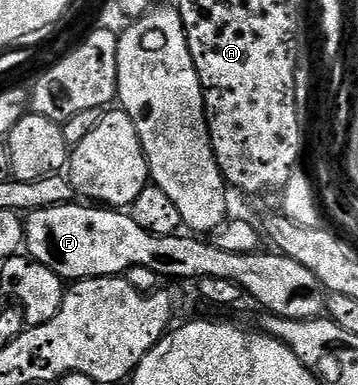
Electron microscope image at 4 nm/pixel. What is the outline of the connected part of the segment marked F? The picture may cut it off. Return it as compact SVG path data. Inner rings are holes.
M80 204L76 206L48 206L46 209L33 210L27 215L24 224L24 245L28 257L46 264L50 272L54 272L65 280L79 280L82 278L99 278L112 280L117 276L124 276L132 268L148 268L151 272L166 278L214 278L216 280L230 280L230 284L238 284L245 295L248 294L267 313L277 314L290 320L310 320L319 318L326 310L326 291L324 285L309 272L298 260L290 260L290 256L279 252L264 254L243 254L242 252L222 252L211 241L200 236L184 238L180 234L170 236L154 236L146 232L131 216L120 208L105 208L99 204Z

